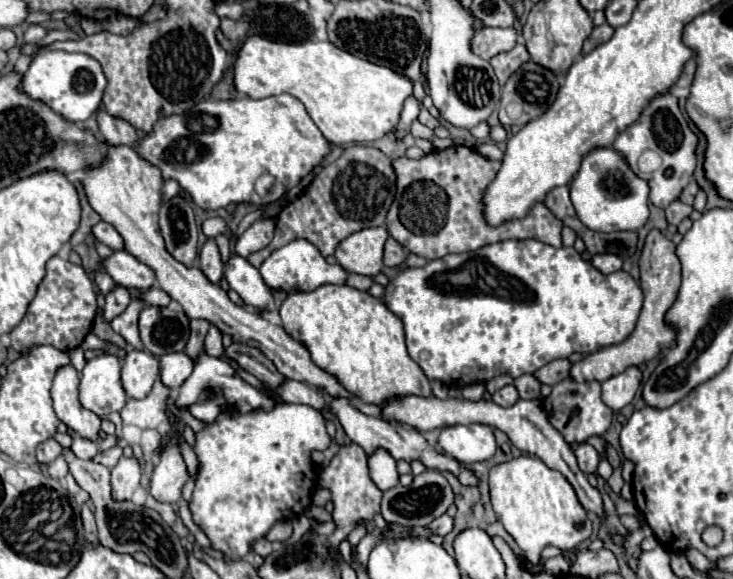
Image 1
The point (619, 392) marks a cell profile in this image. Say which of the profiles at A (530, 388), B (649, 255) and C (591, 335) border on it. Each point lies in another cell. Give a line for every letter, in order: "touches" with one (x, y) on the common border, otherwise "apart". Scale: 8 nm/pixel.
A: apart
B: touches (619, 372)
C: apart

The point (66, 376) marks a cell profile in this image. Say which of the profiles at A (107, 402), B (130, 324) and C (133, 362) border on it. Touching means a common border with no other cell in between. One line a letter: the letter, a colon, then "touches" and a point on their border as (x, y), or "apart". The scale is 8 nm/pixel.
A: touches (81, 402)
B: apart
C: apart

